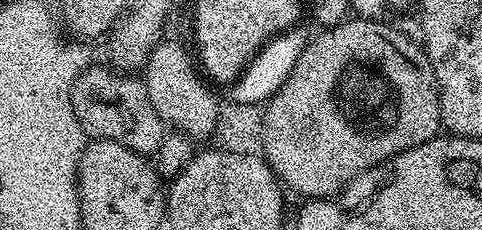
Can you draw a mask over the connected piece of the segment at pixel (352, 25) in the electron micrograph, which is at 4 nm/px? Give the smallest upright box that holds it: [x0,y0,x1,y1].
[260,17,442,200]

